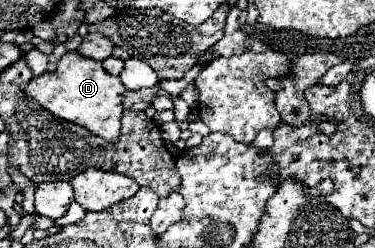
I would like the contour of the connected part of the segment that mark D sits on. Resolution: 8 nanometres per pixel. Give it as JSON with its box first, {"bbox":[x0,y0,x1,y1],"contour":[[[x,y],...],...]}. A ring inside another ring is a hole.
{"bbox":[24,51,126,143],"contour":[[[76,51],[66,53],[64,59],[60,59],[58,69],[54,73],[44,73],[40,77],[34,77],[24,87],[24,93],[30,95],[32,99],[36,99],[52,115],[56,115],[64,121],[82,125],[88,131],[108,139],[110,143],[114,143],[120,137],[124,91],[126,91],[126,87],[122,85],[120,77],[106,73],[100,61],[86,59]]]}

